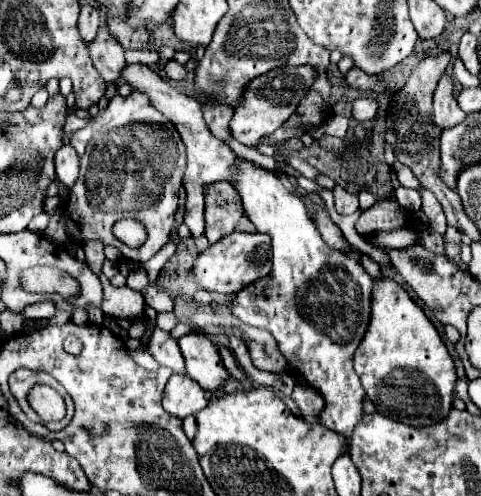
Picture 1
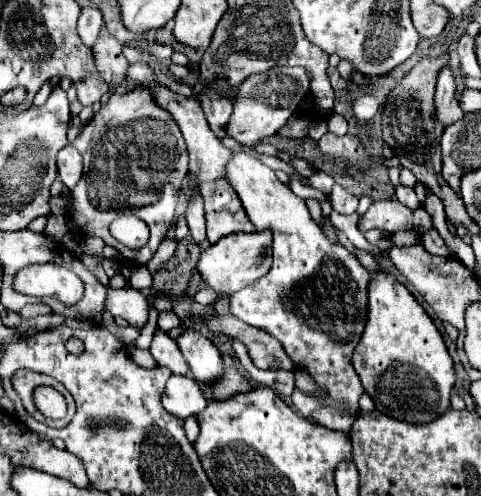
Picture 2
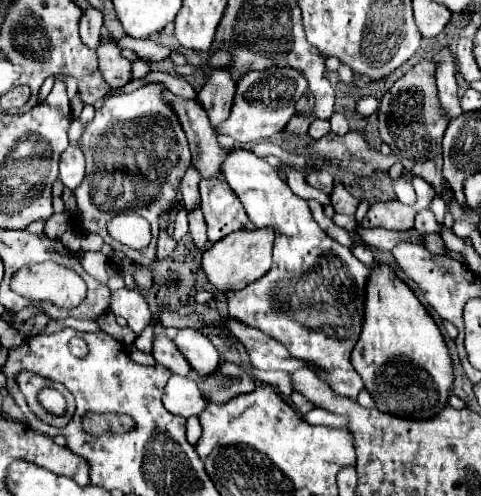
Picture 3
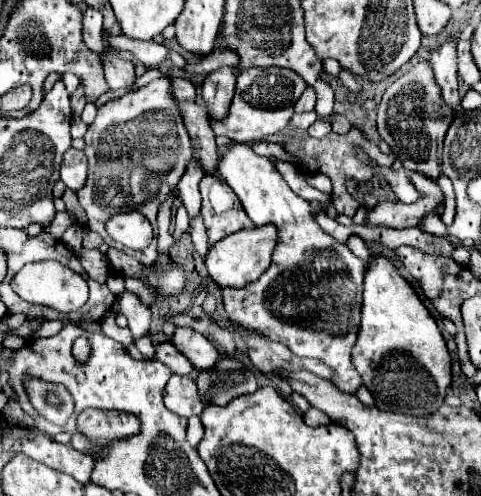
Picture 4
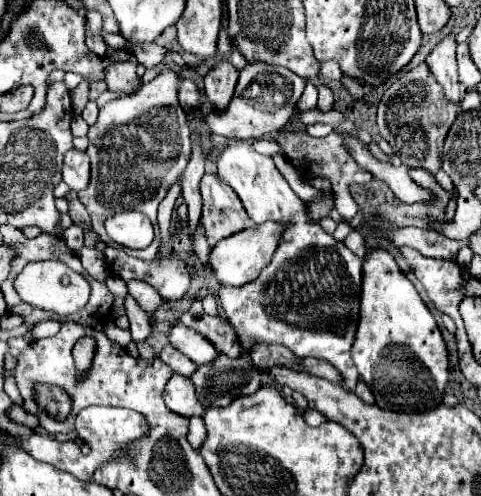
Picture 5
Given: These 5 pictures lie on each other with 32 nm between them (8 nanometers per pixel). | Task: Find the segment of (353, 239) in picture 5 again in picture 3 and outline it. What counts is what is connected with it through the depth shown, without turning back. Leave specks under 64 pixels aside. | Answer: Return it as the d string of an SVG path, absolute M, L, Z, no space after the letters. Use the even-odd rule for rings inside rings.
M352 242L352 252L368 266L368 268L372 268L374 266L374 256L372 256L372 252L368 250L368 248L364 248L362 244L358 244L358 242Z

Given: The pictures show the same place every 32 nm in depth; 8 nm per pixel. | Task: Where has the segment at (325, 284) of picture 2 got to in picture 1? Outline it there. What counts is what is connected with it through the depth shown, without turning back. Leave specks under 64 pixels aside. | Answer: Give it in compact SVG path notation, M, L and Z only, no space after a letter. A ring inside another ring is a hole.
M236 156L232 184L242 198L250 222L258 232L268 232L272 238L272 266L292 266L292 278L284 270L236 292L230 306L232 314L250 326L268 330L276 338L280 352L290 362L290 372L302 374L324 396L324 426L350 440L354 426L364 414L362 400L366 392L354 372L352 356L368 328L372 280L358 260L324 244L304 200L292 194L272 170Z

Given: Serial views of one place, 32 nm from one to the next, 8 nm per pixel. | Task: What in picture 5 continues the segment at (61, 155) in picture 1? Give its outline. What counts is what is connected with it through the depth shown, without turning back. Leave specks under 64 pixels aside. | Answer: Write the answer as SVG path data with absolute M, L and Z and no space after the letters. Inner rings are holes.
M76 148L66 152L62 174L64 174L64 182L74 192L84 190L88 186L88 180L90 180L90 160L88 160L88 154L82 152L82 150L76 150Z

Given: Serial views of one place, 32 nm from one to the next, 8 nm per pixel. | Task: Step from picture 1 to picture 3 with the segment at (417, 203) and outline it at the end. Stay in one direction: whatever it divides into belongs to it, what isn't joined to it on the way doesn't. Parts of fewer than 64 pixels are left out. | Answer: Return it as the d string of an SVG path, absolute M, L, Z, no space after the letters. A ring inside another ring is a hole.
M400 176L398 180L394 180L392 184L394 184L394 192L396 192L396 196L398 196L400 202L404 202L407 205L415 204L417 200L416 192L412 188L412 184L404 180L404 176Z

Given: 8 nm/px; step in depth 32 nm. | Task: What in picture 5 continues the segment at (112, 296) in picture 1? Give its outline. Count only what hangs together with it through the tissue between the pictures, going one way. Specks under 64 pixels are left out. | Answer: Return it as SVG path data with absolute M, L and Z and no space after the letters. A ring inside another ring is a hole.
M126 296L124 300L128 318L130 318L130 332L132 332L132 340L140 342L152 336L152 328L150 328L150 314L144 312L136 300L132 300L132 296Z

